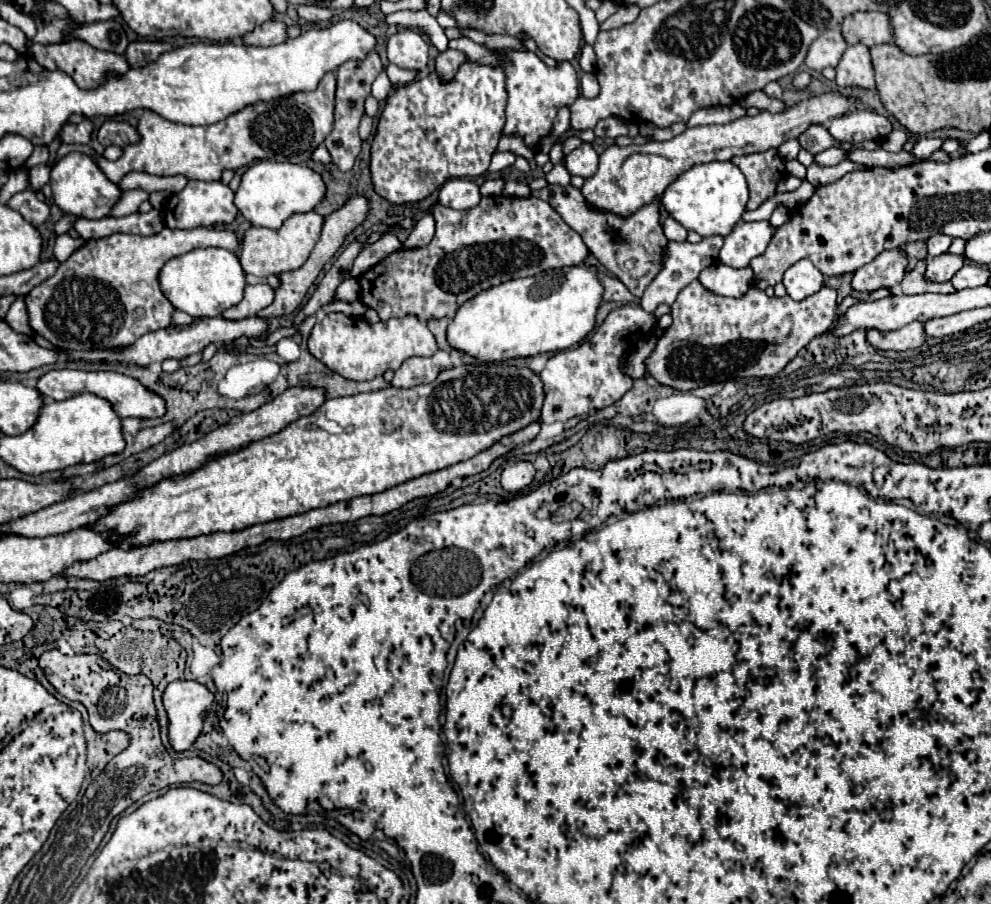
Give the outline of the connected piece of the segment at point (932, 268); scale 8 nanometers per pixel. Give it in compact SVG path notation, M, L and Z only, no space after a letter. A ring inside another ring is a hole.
M944 252L944 254L934 256L934 258L928 260L926 278L930 282L948 282L962 266L964 266L962 256L954 256L950 252Z

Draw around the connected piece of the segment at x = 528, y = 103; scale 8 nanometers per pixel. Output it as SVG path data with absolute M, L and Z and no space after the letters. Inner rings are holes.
M468 38L450 40L450 48L460 50L466 54L468 62L484 64L484 66L500 66L506 74L506 88L508 88L508 102L506 102L506 124L504 132L506 136L520 136L524 144L530 150L536 150L540 140L552 132L552 122L556 118L556 112L560 106L576 102L580 96L580 82L576 76L576 70L570 62L558 62L558 66L546 66L540 56L534 52L518 52L518 50L492 50L486 46L480 46Z

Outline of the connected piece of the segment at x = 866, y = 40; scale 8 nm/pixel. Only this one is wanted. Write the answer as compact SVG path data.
M856 12L844 18L842 34L848 44L866 44L868 48L894 42L890 18L884 12Z

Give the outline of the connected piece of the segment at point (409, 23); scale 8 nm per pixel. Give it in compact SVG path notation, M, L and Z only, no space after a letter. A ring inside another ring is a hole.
M400 10L400 12L388 14L386 22L394 24L394 26L412 28L412 30L418 30L418 32L426 34L428 40L438 48L438 52L448 50L448 38L444 34L444 30L436 22L436 18L430 16L426 10Z

